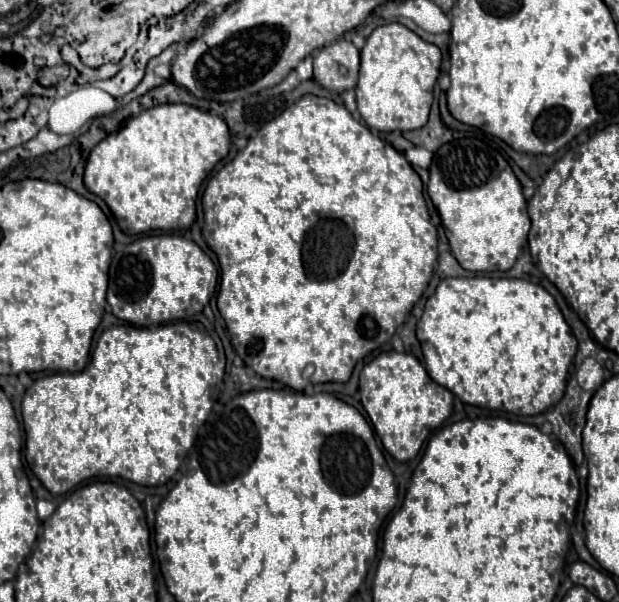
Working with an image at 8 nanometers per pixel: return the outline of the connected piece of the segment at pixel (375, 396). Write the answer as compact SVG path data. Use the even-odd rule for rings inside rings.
M380 354L364 366L359 379L361 404L370 416L382 446L400 462L416 458L432 430L436 430L452 412L452 392L436 384L412 354Z

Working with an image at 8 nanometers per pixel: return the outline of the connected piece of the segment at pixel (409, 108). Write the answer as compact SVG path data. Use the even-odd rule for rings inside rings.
M402 24L376 28L362 48L360 80L356 84L358 112L366 126L378 132L422 128L432 106L432 90L440 74L440 58L438 46L424 42Z

